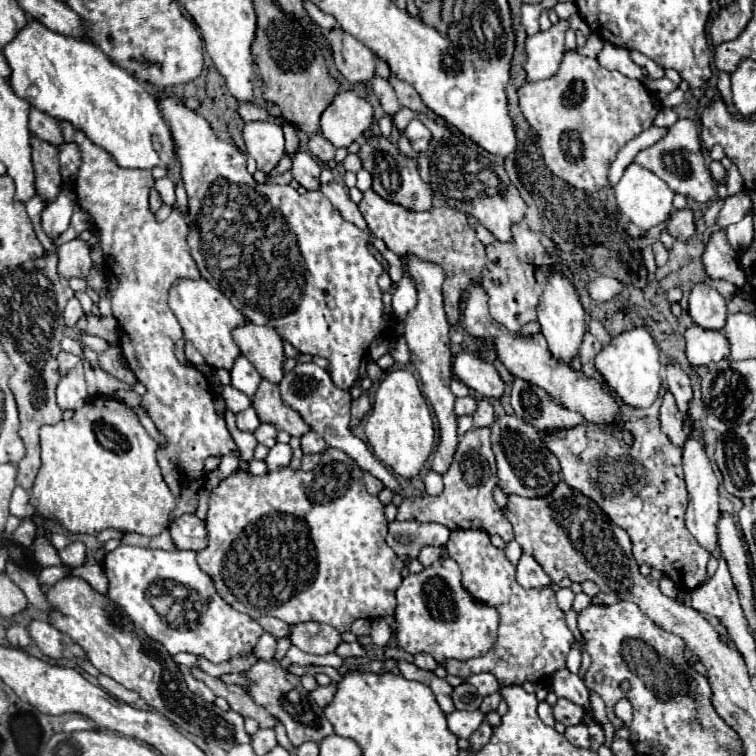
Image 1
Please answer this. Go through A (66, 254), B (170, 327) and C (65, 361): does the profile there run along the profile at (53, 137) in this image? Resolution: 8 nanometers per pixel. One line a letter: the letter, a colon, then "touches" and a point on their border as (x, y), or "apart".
A: apart
B: touches (61, 131)
C: apart

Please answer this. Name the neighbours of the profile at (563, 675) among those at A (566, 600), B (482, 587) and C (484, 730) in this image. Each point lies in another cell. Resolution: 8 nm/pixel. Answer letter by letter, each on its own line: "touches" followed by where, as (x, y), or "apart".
A: apart
B: touches (555, 671)
C: apart

